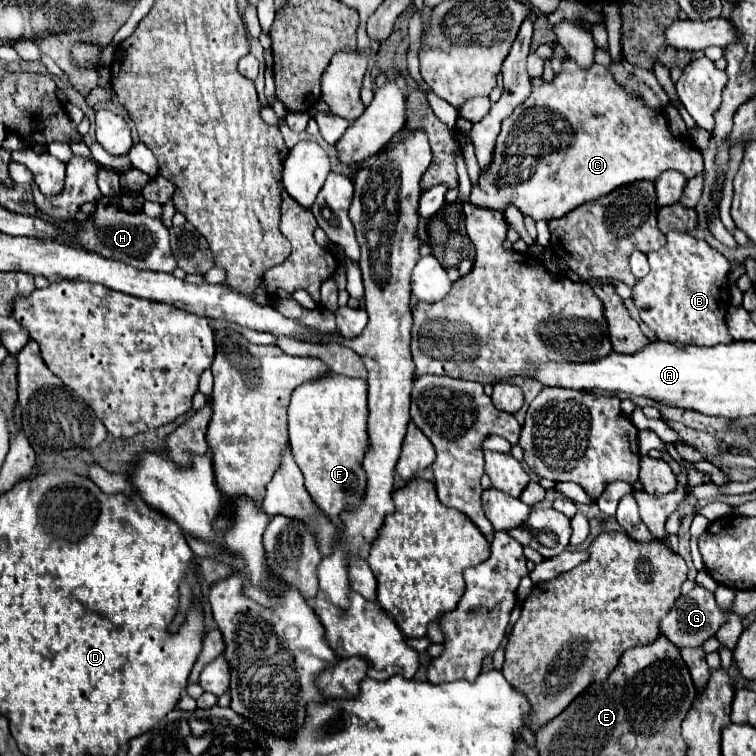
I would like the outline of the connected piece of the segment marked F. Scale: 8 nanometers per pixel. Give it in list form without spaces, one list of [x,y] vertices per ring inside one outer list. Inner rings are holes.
[[[325,373],[315,381],[303,383],[291,395],[289,405],[289,445],[295,455],[295,463],[305,475],[305,487],[315,501],[315,505],[339,527],[339,513],[363,497],[365,471],[361,467],[363,453],[367,449],[367,383],[363,379],[353,379],[339,373]]]

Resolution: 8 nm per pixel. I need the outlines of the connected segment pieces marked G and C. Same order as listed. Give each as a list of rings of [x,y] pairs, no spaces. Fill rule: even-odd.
[[[695,585],[695,589],[679,597],[671,613],[661,619],[661,633],[679,649],[699,647],[715,635],[723,623],[725,615],[717,607],[713,593]]]
[[[565,59],[553,81],[533,79],[531,95],[503,121],[495,159],[491,167],[481,173],[479,183],[473,185],[469,201],[497,211],[503,211],[507,203],[515,203],[523,215],[529,215],[535,221],[549,221],[563,217],[575,207],[599,199],[621,185],[643,179],[655,181],[667,169],[675,169],[687,179],[697,177],[703,173],[703,155],[697,147],[687,145],[683,137],[675,137],[669,131],[667,117],[661,109],[651,109],[641,97],[627,93],[623,85],[615,81],[609,67],[593,63],[585,69],[573,59]]]

